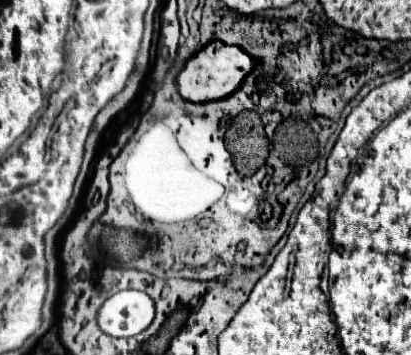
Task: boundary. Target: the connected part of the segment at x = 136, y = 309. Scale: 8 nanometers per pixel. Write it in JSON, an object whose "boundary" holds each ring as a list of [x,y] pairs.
{"boundary":[[[123,290],[107,298],[99,310],[99,326],[109,336],[135,336],[155,318],[155,302],[141,290]]]}

